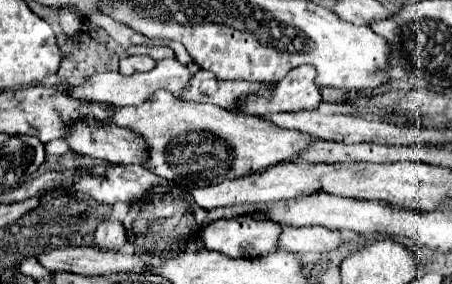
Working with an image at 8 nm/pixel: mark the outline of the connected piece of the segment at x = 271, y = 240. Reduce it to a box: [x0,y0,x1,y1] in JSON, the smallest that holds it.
[202,215,280,257]

